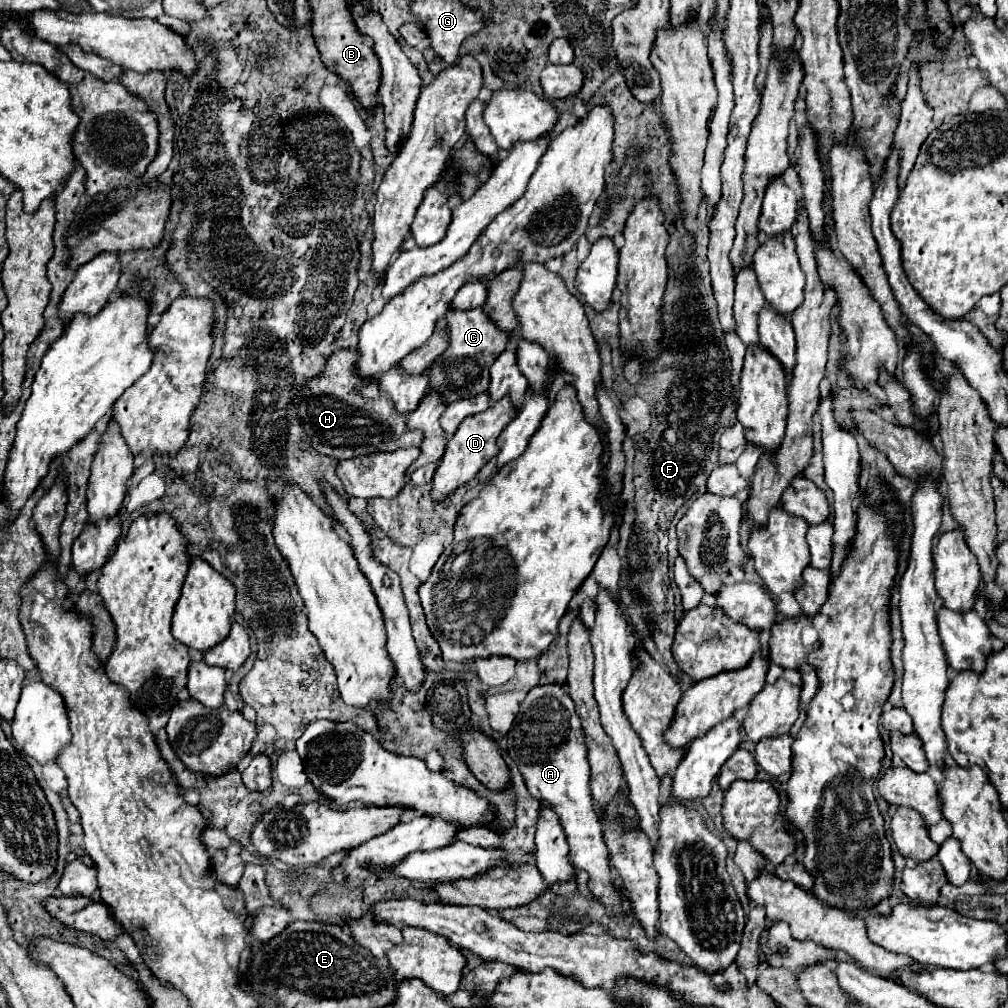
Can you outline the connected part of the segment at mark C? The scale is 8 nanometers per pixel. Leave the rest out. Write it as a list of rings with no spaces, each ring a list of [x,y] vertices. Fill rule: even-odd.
[[[467,282],[465,286],[457,290],[455,298],[451,300],[453,310],[449,310],[445,316],[447,318],[445,336],[449,338],[449,348],[429,368],[429,390],[435,390],[447,406],[457,400],[487,392],[489,368],[497,360],[497,356],[507,348],[509,334],[503,330],[497,330],[493,322],[489,322],[483,310],[477,308],[483,304],[485,304],[485,284]]]

